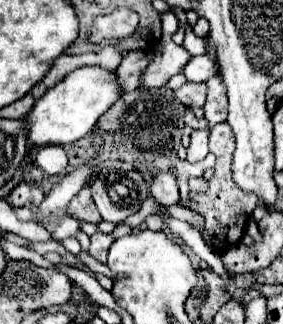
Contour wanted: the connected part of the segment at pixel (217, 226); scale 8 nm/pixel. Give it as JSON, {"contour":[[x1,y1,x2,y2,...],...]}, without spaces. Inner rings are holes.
{"contour":[[226,122,214,126,210,130,210,152,216,156,216,166,214,166,214,178,210,180,210,190,204,196,194,196,192,194,192,210,200,212,206,218,206,232,204,238,218,250,230,248,230,244,236,244,240,236,244,234,246,222,252,214,252,210,258,204,256,196,250,196,238,188,238,184,232,180,232,155,235,147,235,138,232,130]]}

